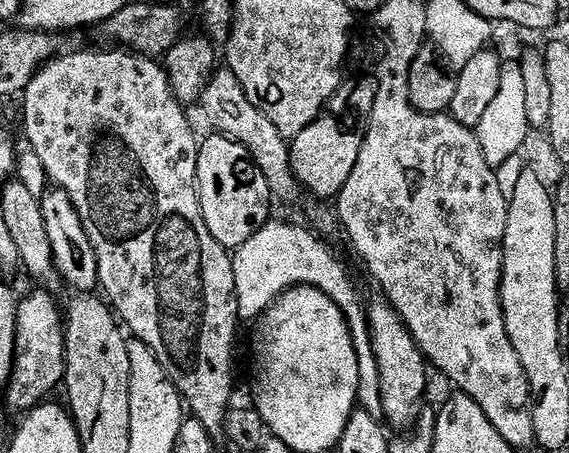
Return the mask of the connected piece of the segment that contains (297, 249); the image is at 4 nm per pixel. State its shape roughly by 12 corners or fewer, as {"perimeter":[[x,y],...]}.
{"perimeter":[[270,221],[232,252],[238,320],[290,287],[339,305],[359,357],[357,398],[383,409],[366,304],[305,227]]}

